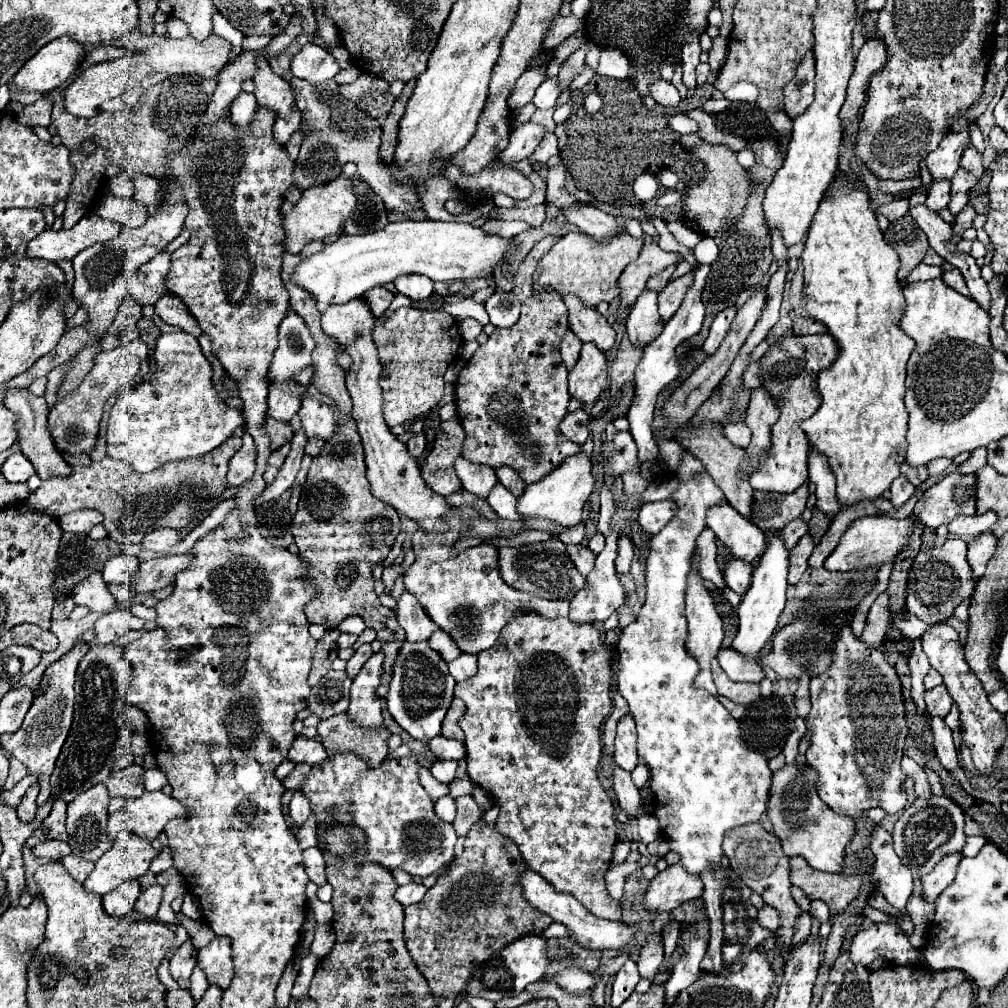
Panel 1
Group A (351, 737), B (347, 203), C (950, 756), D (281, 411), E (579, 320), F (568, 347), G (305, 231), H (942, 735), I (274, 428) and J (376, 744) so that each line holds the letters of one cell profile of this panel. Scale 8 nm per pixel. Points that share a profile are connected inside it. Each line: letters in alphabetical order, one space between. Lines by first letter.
A J
B G
C H
D
E
F
I

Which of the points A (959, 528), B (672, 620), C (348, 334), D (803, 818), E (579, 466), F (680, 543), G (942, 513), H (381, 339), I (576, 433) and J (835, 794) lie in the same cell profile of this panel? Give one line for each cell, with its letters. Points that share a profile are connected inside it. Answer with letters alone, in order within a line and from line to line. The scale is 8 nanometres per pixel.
A
B F
C
D
E
G
H
I
J

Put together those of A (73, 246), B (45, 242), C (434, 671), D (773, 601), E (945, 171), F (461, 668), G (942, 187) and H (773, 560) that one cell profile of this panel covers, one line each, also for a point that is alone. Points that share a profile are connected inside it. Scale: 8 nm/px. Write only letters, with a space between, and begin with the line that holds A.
A B
C
D H
E
F
G

